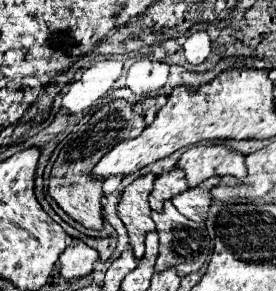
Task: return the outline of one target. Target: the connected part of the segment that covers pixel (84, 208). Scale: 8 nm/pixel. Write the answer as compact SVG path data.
M112 100L98 108L90 120L84 126L78 126L72 134L64 138L64 146L54 162L54 168L50 172L50 184L48 192L54 198L54 202L76 222L84 224L86 228L102 228L102 182L92 176L94 164L110 152L118 142L136 138L146 128L144 116L134 112L134 106L126 100Z

